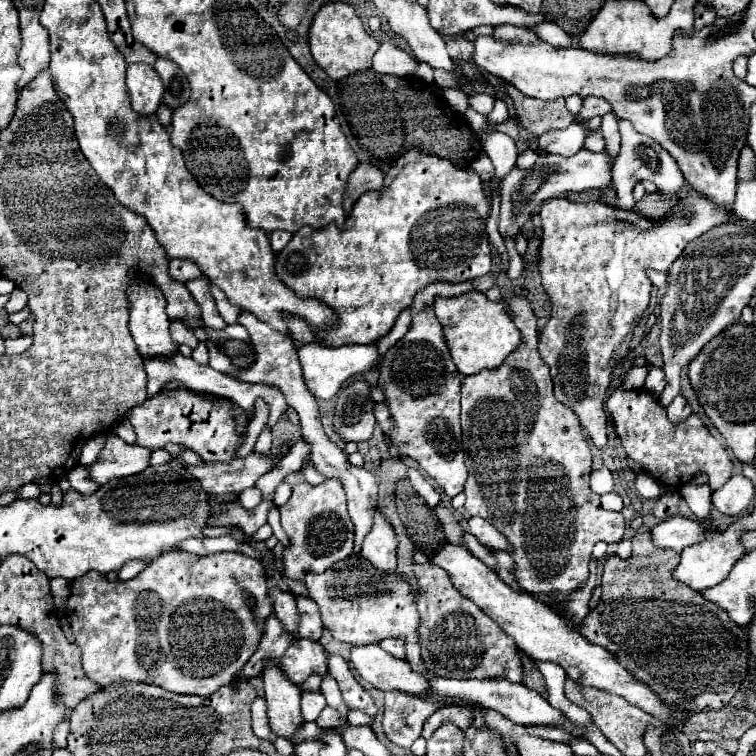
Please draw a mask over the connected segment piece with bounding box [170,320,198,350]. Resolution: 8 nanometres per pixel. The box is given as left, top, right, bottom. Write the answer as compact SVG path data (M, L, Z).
M172 320L172 324L170 324L170 334L172 334L172 338L174 338L178 344L188 344L192 350L194 350L196 344L198 344L196 336L192 334L192 330L188 330L188 326L184 326L182 322Z

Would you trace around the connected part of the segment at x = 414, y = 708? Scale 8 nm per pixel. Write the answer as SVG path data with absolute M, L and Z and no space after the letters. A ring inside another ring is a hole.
M386 692L386 706L382 714L382 730L386 738L398 746L412 746L420 738L422 724L440 706L436 702L420 702L418 698L408 698L408 694Z

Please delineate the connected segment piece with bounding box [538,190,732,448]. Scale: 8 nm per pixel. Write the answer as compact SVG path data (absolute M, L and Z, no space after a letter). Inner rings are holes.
M688 190L676 206L672 206L662 218L648 218L634 210L620 210L602 202L574 204L566 198L552 198L542 204L542 246L540 246L540 276L542 286L552 302L552 316L540 332L538 352L550 366L554 380L554 394L566 406L576 410L588 438L604 448L608 444L608 418L604 412L606 392L612 384L614 366L628 354L628 346L644 310L650 302L652 282L646 276L646 268L668 268L674 258L680 256L684 246L708 232L714 226L732 222L730 208L716 206L710 198L696 190Z

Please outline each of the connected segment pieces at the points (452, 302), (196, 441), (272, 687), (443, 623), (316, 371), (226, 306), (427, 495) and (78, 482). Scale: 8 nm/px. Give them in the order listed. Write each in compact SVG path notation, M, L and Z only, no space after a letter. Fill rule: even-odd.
M482 292L462 294L460 298L434 298L434 314L444 330L444 340L448 344L450 356L462 376L472 376L480 370L496 368L504 358L520 344L520 332L512 318L504 310L504 302L490 302Z
M180 390L176 394L160 392L154 398L148 398L144 404L134 406L130 412L128 412L128 420L136 432L136 444L148 450L160 450L172 442L196 452L202 460L228 462L236 458L234 450L244 440L244 434L236 432L236 422L232 422L230 402L224 398L212 400L206 396L196 396L188 390Z
M268 666L264 670L264 698L266 698L266 716L270 730L286 740L294 740L296 732L304 724L300 712L300 688L292 686L288 678L280 674L278 666Z
M414 564L414 576L418 580L418 642L428 672L456 680L504 678L522 682L522 660L516 642L484 610L464 598L444 570L432 564Z
M304 344L298 348L298 358L304 364L304 382L310 394L316 398L328 400L340 390L342 382L346 382L350 376L372 370L374 364L378 362L378 350L376 350L376 344L366 344L366 346L348 344L348 346L338 346L338 348Z
M212 286L212 296L214 296L214 300L216 300L216 308L218 308L222 320L224 320L226 324L236 324L236 320L238 320L242 308L230 304L228 298L226 298L226 294L224 294L218 286Z
M410 468L410 470L408 470L408 480L410 480L412 486L416 488L416 492L426 500L426 504L428 504L430 508L436 508L436 504L440 502L440 494L436 492L434 484L432 484L420 470L416 470L416 468Z
M76 466L70 474L68 474L68 480L70 480L70 484L72 484L72 488L76 490L76 492L80 492L82 496L86 496L86 494L94 494L96 490L98 490L98 486L96 486L96 482L92 482L88 476L86 476L86 466Z

